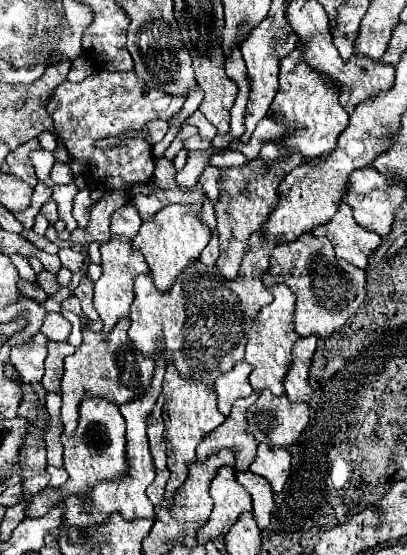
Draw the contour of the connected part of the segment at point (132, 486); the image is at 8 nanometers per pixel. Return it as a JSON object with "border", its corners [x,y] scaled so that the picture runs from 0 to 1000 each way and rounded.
{"border":[[[386,640],[381,647],[381,672],[376,672],[376,683],[371,683],[371,701],[317,723],[317,726],[302,726],[292,730],[292,741],[307,755],[307,766],[312,766],[312,777],[307,777],[307,791],[312,791],[312,856],[297,859],[297,863],[273,863],[273,867],[238,867],[233,877],[224,881],[224,895],[199,895],[199,892],[174,892],[160,899],[160,928],[155,928],[155,942],[170,942],[170,946],[189,946],[189,950],[224,950],[224,946],[243,946],[243,942],[258,942],[258,935],[292,921],[307,935],[356,935],[356,932],[376,932],[376,910],[371,903],[361,899],[356,892],[356,881],[366,877],[366,870],[376,867],[381,859],[381,841],[376,841],[376,823],[366,816],[366,798],[361,798],[361,748],[366,741],[376,737],[386,715],[396,712],[396,690],[400,690],[400,676],[405,676],[405,650],[400,650],[400,640]]]}

